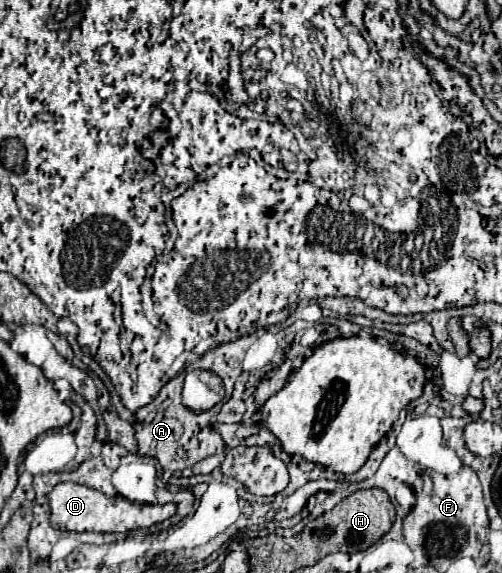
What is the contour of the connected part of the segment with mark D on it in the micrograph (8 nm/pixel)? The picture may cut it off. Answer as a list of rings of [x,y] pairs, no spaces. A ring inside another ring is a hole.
[[[61,482],[49,492],[51,526],[73,532],[130,532],[137,528],[149,528],[175,514],[175,504],[135,504],[123,496],[109,498],[99,490],[93,490],[75,482]]]

